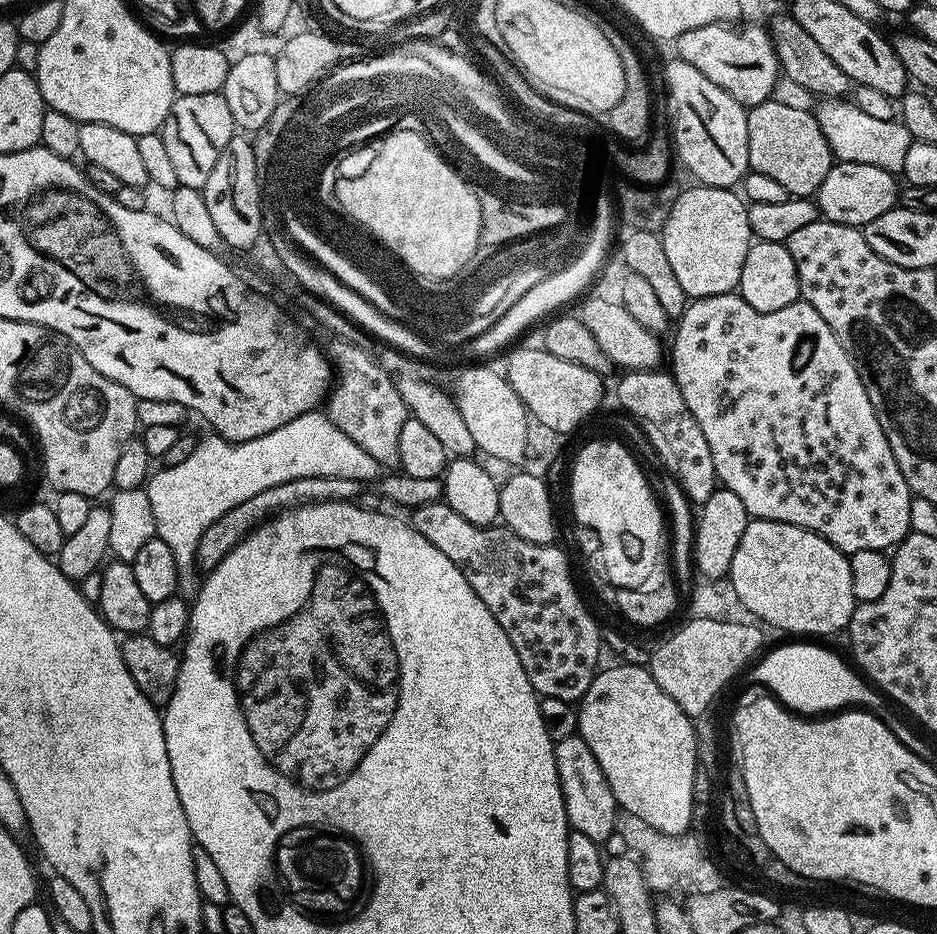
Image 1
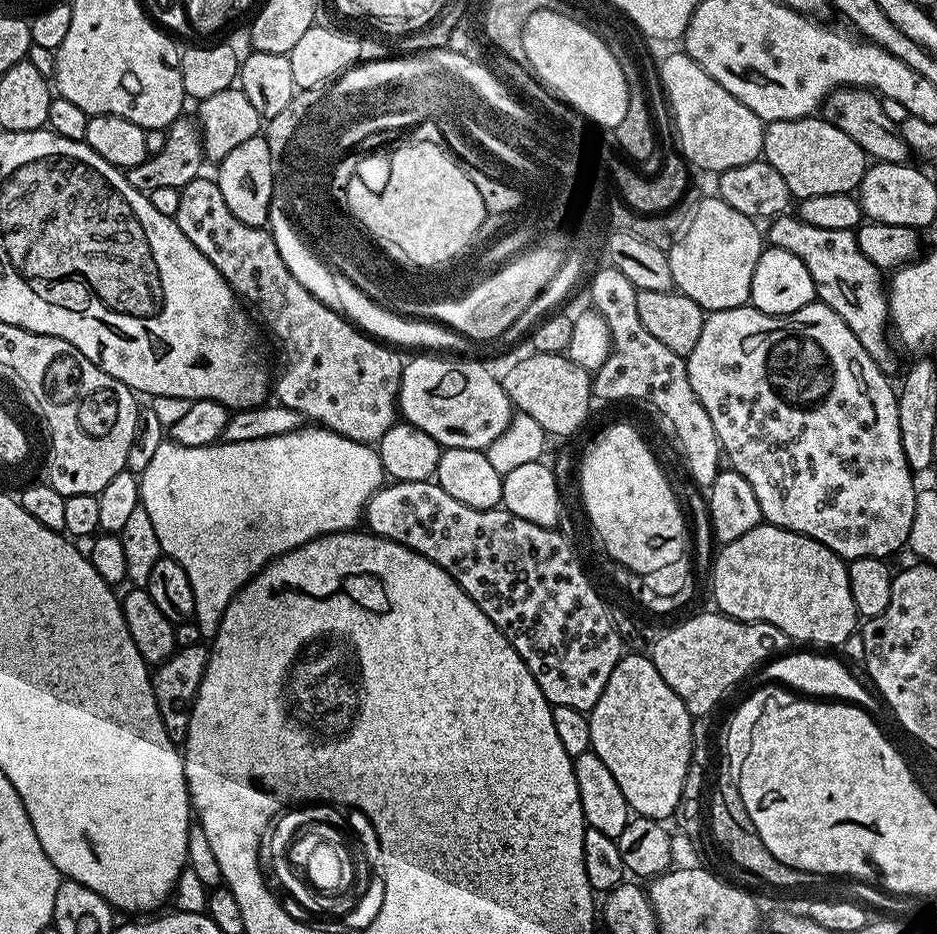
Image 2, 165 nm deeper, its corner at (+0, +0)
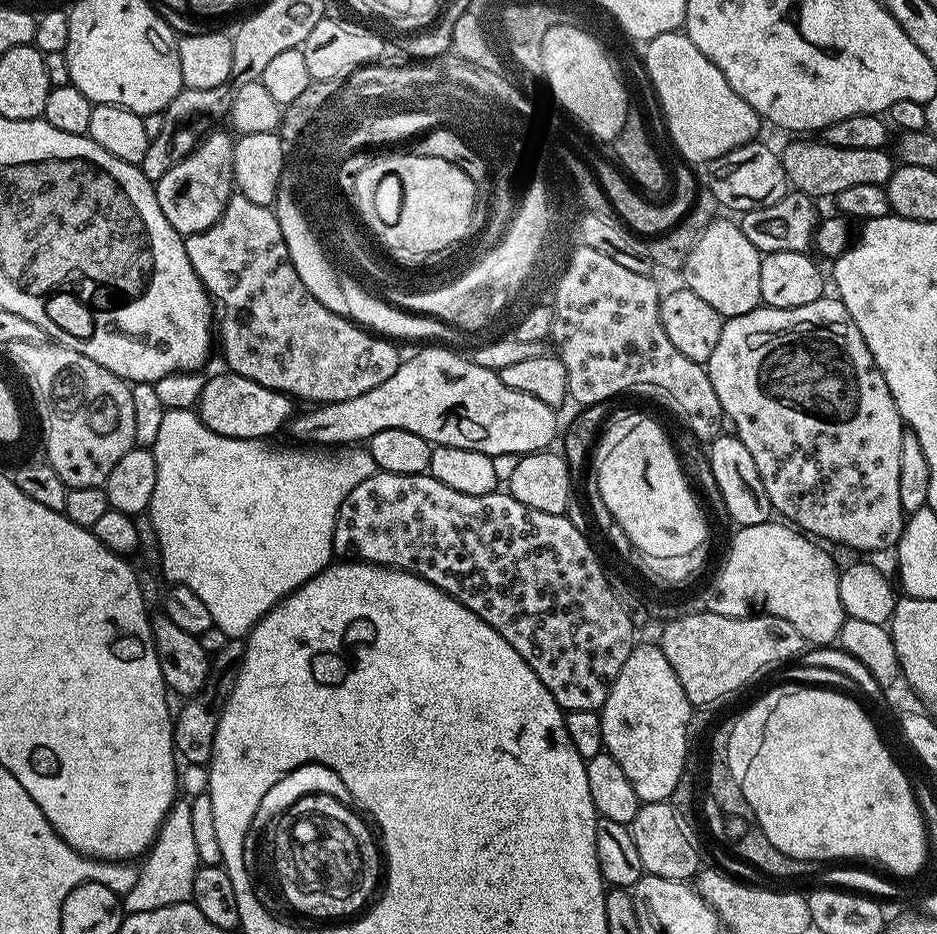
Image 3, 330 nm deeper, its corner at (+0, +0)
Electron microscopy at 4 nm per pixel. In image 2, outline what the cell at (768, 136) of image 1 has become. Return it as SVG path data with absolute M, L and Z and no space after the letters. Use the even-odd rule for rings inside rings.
M816 114L797 120L771 121L764 130L762 159L782 174L797 201L818 198L818 194L855 193L870 166L870 157L850 134L842 134L838 126Z

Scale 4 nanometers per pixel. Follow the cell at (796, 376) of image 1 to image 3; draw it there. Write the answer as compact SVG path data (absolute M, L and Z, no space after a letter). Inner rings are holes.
M825 294L814 302L806 302L806 306L793 308L769 308L761 306L750 310L750 314L738 314L725 319L722 338L718 338L718 346L714 346L714 354L710 354L706 365L710 374L710 382L718 394L718 402L722 402L722 410L729 425L733 424L734 434L750 450L754 457L754 466L758 466L758 474L762 474L762 486L766 486L766 494L770 498L773 509L780 512L787 523L799 531L820 542L845 544L856 552L884 552L895 549L902 538L906 513L899 501L898 474L899 458L902 455L902 440L906 425L900 419L898 406L894 406L894 398L876 368L874 358L846 306L831 295Z

